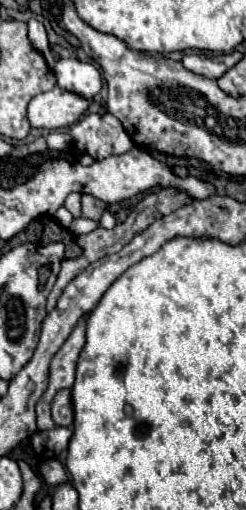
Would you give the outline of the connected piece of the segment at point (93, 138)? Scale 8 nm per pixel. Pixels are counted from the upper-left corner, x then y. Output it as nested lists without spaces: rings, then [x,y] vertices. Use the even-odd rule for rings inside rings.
[[[109,112],[87,114],[69,128],[79,152],[89,154],[95,160],[103,160],[111,154],[123,154],[135,144],[125,132],[123,124]]]

